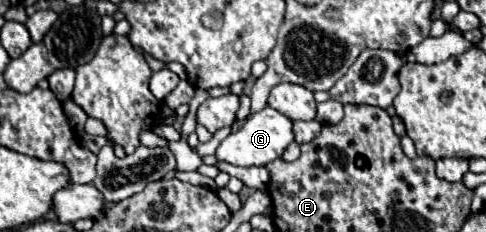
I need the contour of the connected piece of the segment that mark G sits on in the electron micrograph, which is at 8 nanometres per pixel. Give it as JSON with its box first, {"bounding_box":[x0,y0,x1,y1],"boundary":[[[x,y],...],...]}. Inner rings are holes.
{"bounding_box":[215,108,293,166],"boundary":[[[263,108],[261,112],[251,114],[245,124],[231,132],[217,148],[215,156],[217,160],[235,164],[235,166],[267,166],[269,162],[273,162],[275,158],[279,158],[283,154],[283,150],[293,142],[293,130],[291,130],[291,120],[287,116],[283,116],[281,112],[273,110],[273,108]]]}

